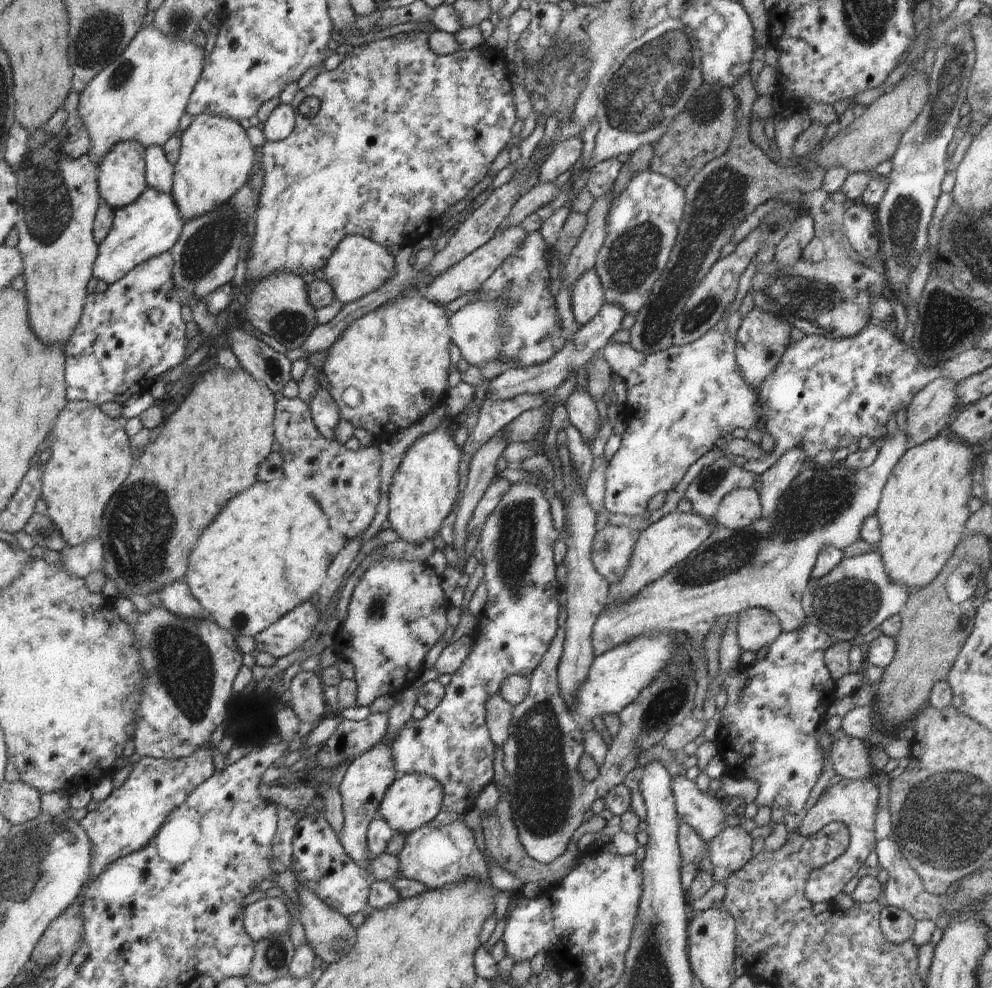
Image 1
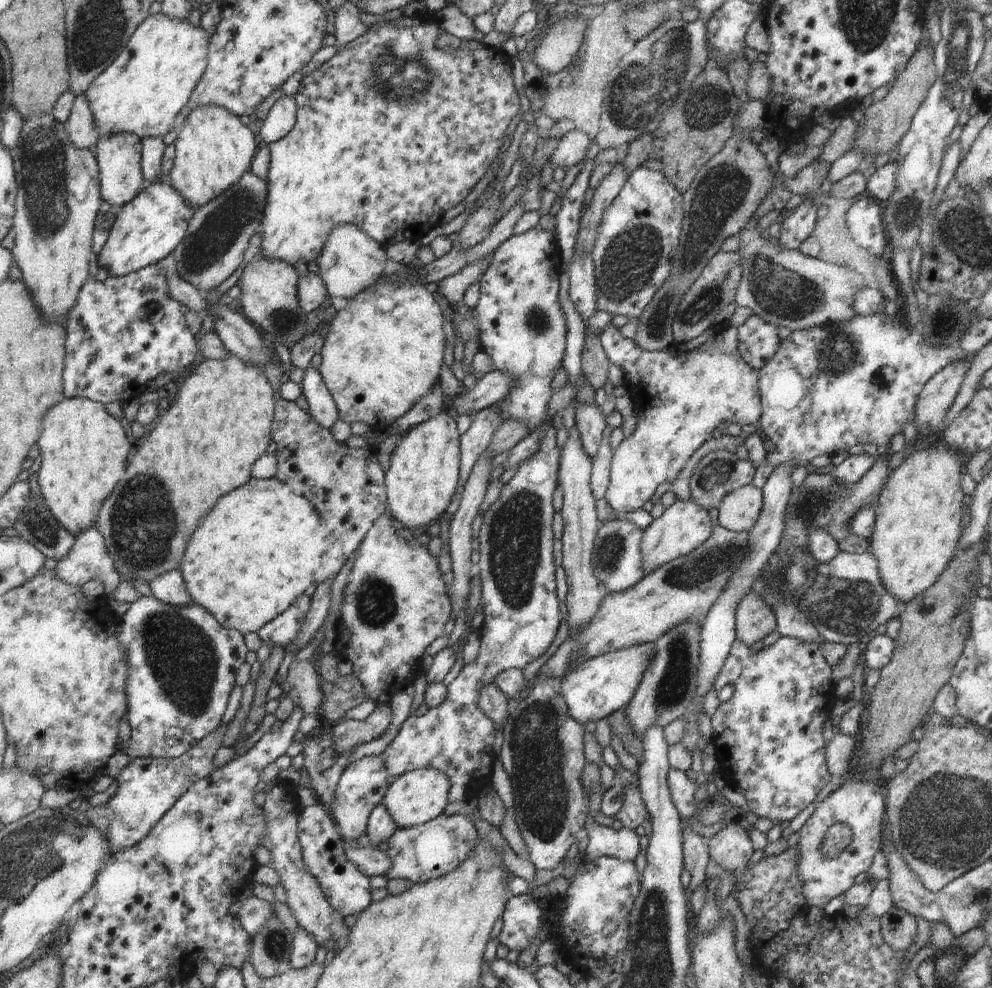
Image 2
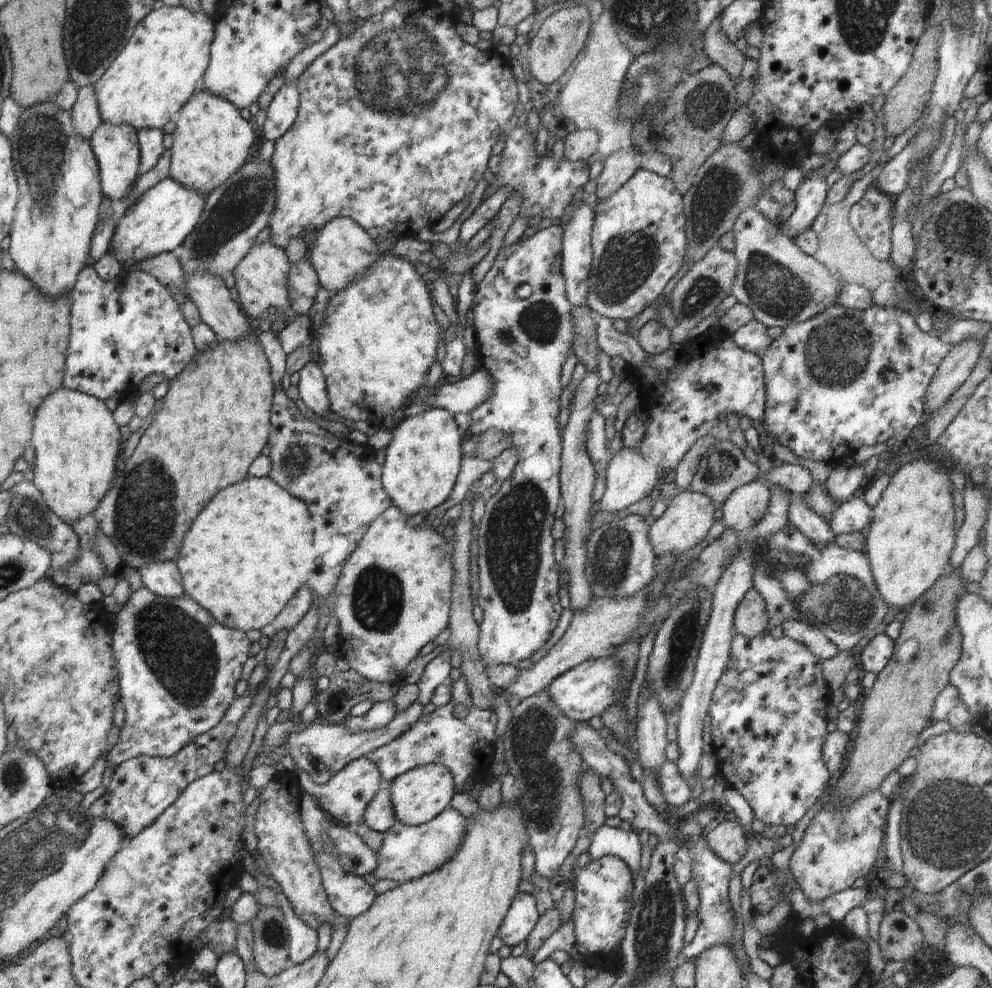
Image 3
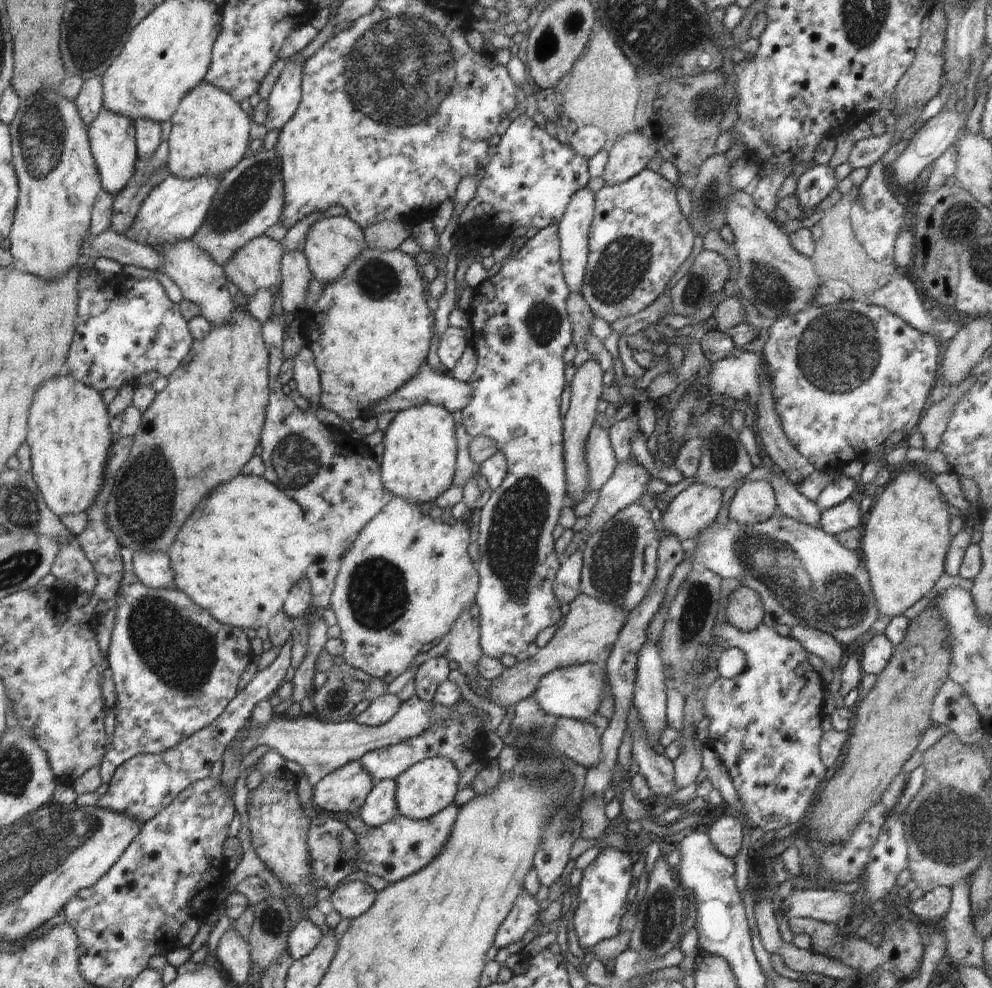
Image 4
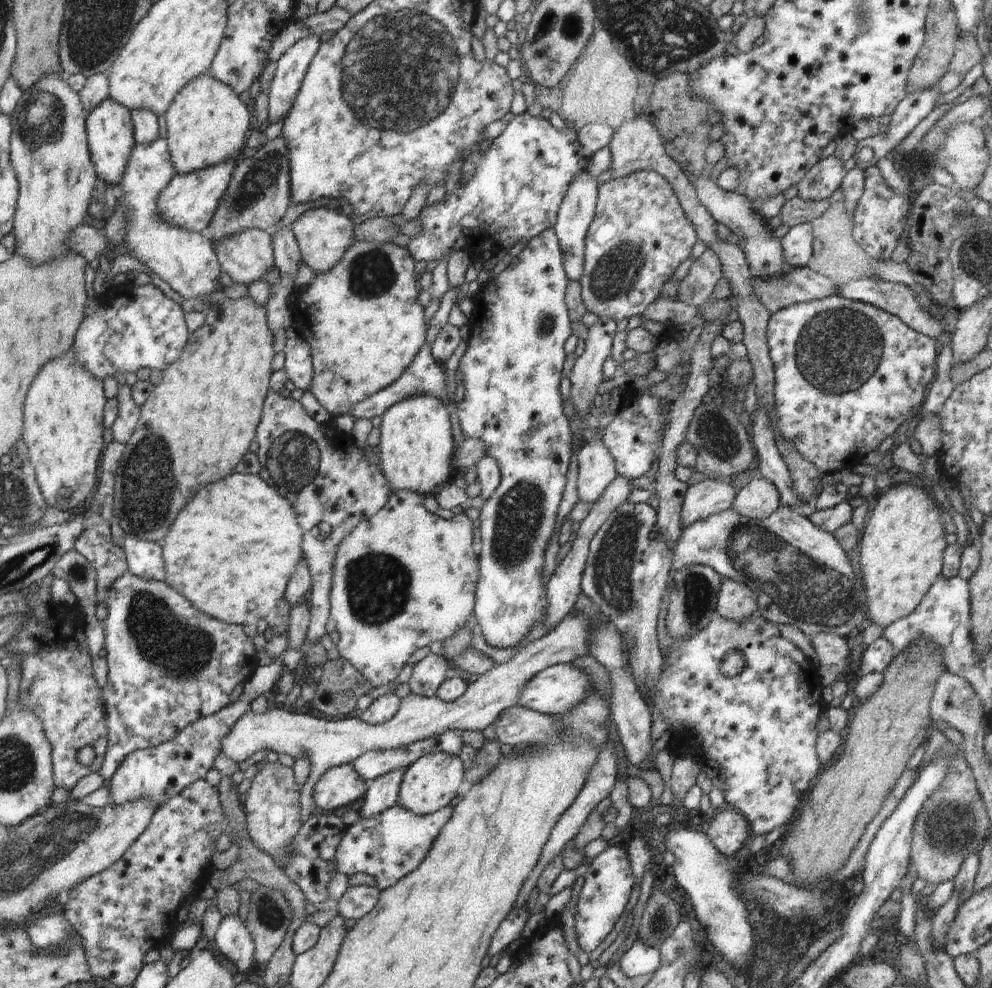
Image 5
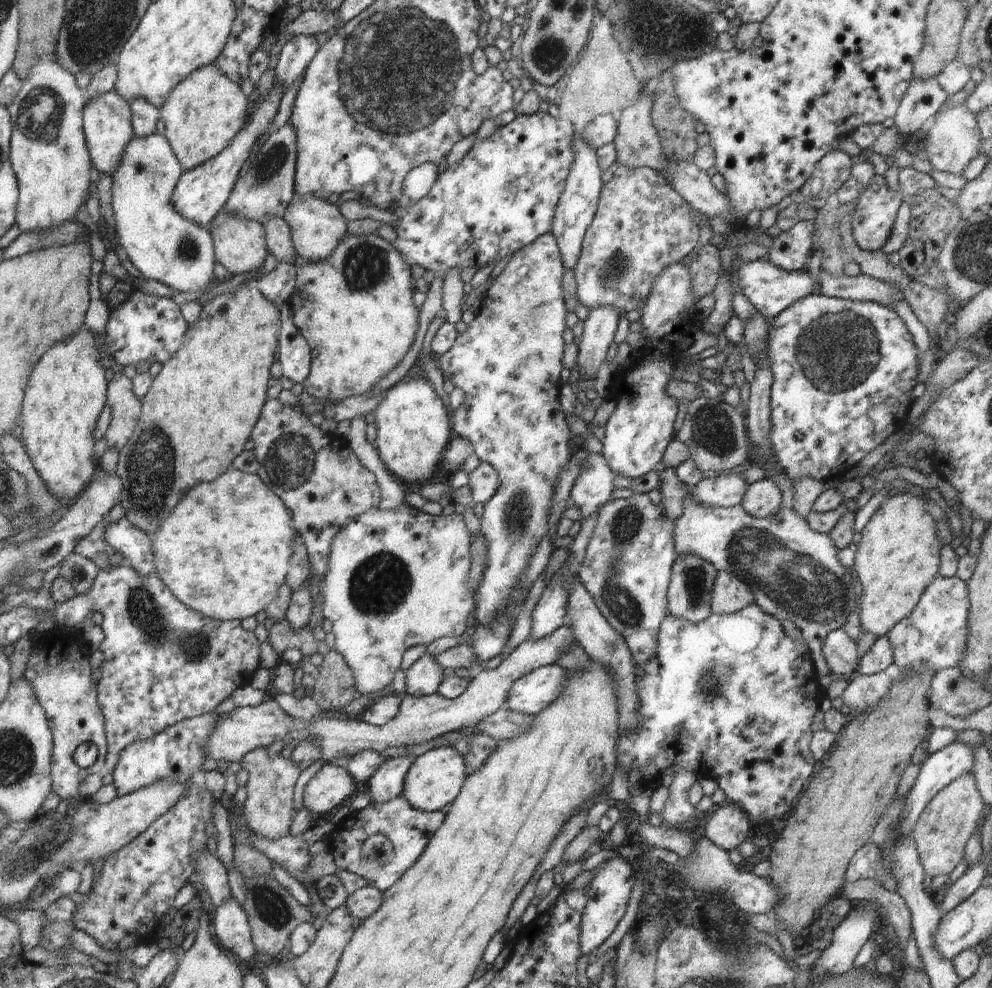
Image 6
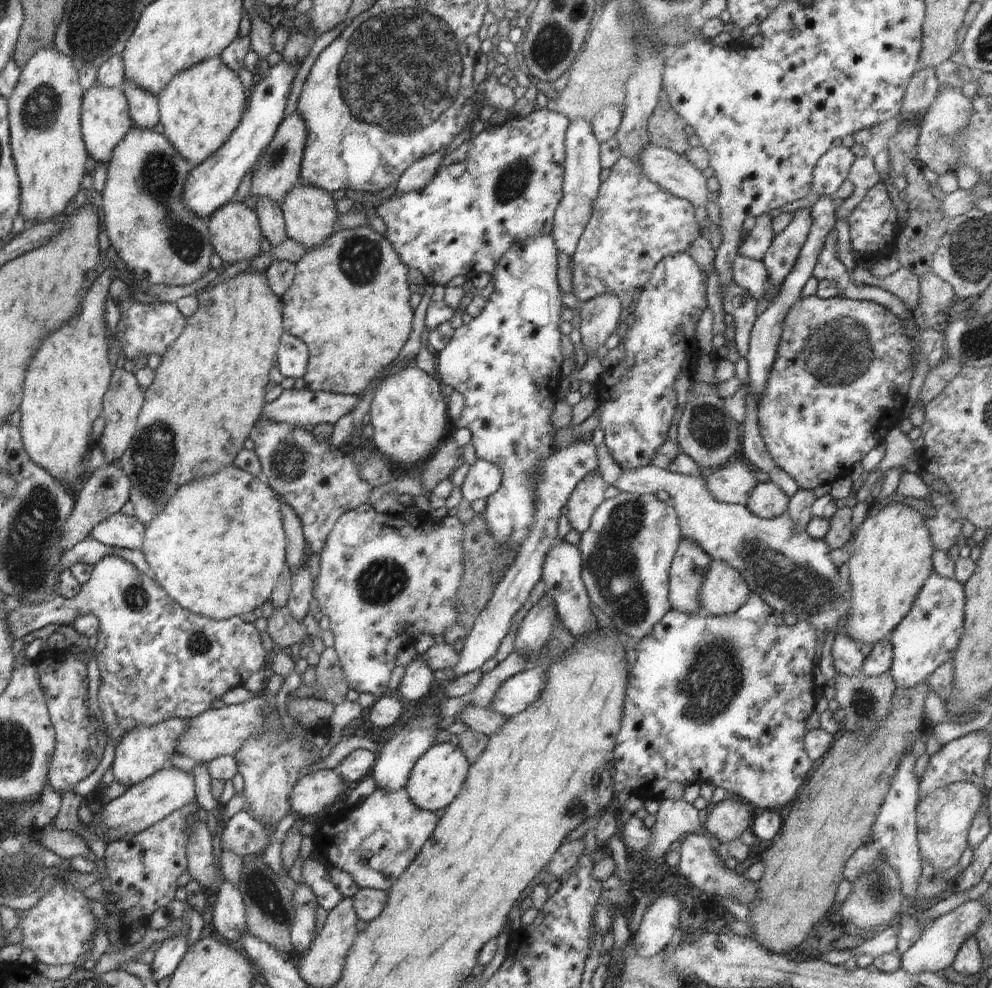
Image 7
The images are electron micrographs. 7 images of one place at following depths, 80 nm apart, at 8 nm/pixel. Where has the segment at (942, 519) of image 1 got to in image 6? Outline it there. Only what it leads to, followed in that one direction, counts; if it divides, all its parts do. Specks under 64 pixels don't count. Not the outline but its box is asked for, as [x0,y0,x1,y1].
[851,492,942,638]

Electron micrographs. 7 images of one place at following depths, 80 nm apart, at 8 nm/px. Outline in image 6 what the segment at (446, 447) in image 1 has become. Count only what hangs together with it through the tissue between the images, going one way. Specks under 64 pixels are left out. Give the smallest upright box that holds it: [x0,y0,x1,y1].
[373,373,454,487]

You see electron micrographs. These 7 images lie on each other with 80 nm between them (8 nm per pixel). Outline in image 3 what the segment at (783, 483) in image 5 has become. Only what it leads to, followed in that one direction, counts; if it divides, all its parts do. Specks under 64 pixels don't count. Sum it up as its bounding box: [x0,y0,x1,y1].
[789,494,835,549]

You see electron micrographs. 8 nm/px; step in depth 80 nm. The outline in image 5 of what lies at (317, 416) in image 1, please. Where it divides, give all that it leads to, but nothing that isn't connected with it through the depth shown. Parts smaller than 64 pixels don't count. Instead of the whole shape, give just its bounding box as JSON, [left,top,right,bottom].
[284,328,313,391]

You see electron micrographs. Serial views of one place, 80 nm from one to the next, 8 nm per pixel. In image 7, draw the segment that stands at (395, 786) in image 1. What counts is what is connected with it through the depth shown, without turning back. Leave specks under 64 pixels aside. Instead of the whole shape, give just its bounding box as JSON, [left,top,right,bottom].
[405,742,470,812]

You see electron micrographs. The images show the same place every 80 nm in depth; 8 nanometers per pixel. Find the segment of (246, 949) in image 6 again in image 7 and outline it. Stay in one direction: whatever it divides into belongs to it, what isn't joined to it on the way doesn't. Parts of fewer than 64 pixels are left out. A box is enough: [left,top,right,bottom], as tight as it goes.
[208,878,247,944]

